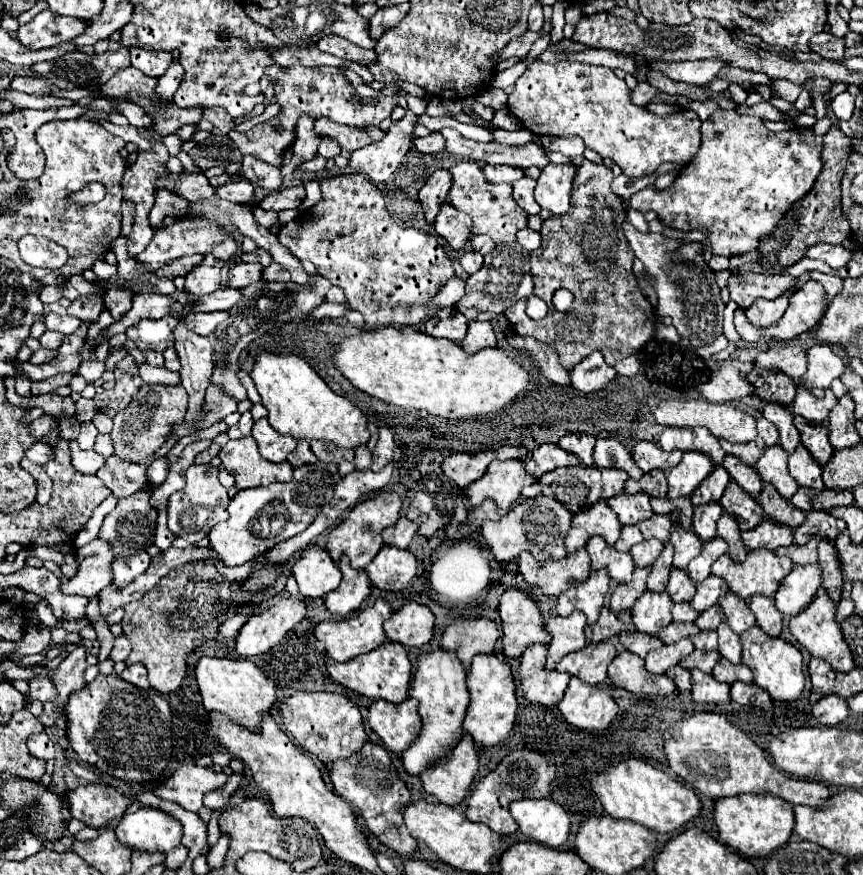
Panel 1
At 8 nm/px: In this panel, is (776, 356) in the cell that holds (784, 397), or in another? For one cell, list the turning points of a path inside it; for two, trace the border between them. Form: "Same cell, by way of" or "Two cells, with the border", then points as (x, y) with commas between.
Two cells, with the border (756, 368), (778, 369), (779, 371), (785, 373), (785, 375), (792, 377), (794, 379), (794, 382), (797, 383)

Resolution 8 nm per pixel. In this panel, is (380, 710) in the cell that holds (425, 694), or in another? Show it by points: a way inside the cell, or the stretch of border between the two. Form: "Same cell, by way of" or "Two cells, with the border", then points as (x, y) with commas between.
Two cells, with the border (401, 756), (407, 749), (411, 748), (415, 739), (419, 737), (422, 727), (422, 720), (420, 720), (418, 712), (418, 701), (414, 697), (408, 696)

